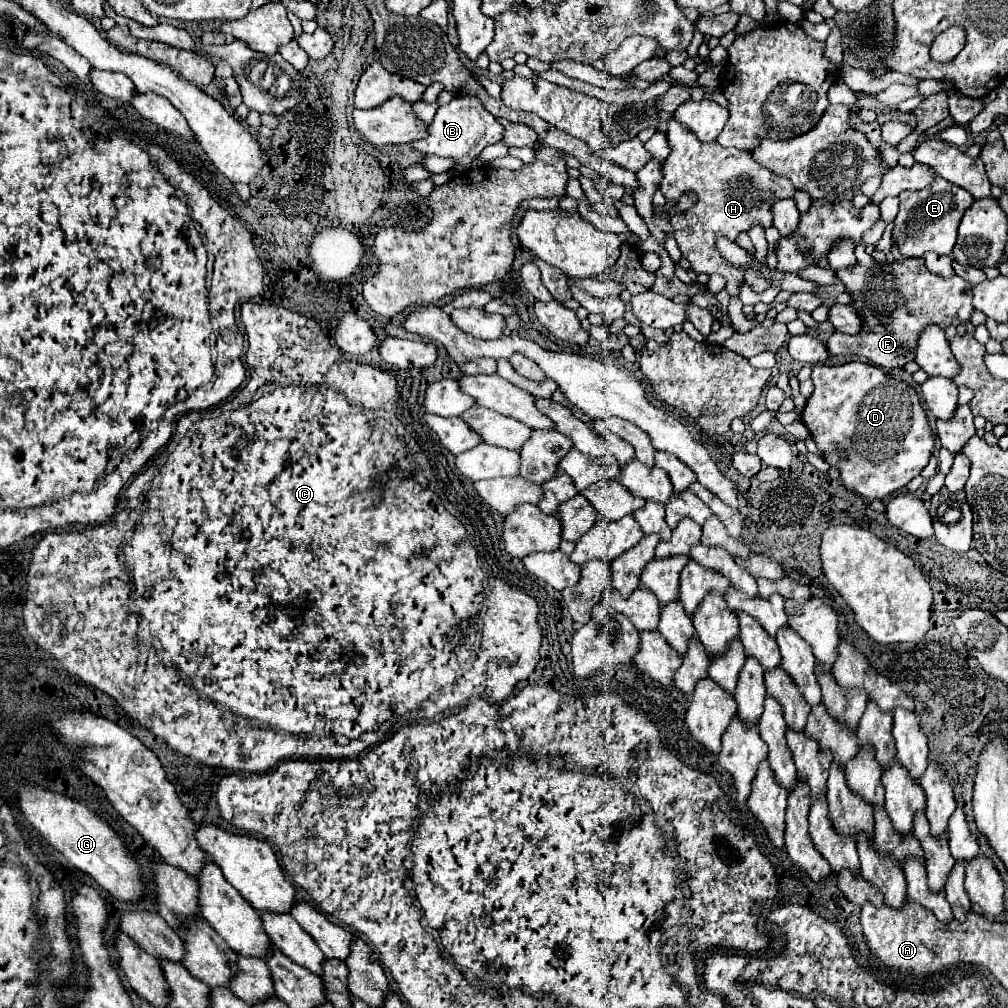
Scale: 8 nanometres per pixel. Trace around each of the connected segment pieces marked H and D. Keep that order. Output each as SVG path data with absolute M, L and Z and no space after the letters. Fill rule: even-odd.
M676 120L668 122L668 146L670 156L662 162L662 182L660 190L666 202L678 204L682 194L696 194L696 204L684 212L678 212L669 219L674 226L674 238L682 250L682 256L692 264L696 274L722 274L728 284L726 290L730 296L738 296L738 284L744 280L742 270L726 262L726 258L716 248L716 240L726 236L736 240L738 234L750 232L752 226L762 226L768 230L772 226L772 202L792 198L796 186L784 176L772 174L768 168L760 166L750 152L724 148L718 142L702 144Z
M848 362L832 368L814 366L810 378L814 382L814 392L806 400L802 422L810 430L822 456L832 466L840 468L840 476L846 488L864 498L882 500L892 492L904 488L928 464L934 450L934 432L928 424L926 410L922 408L922 402L910 384L884 374L878 366L872 366L868 362ZM836 448L842 448L846 452L846 458L840 458L836 454Z

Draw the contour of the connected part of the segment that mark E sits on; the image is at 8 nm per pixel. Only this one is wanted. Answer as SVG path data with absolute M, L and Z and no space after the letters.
M936 176L930 186L916 190L916 192L902 192L898 198L900 198L900 210L894 220L892 238L896 240L900 252L906 258L924 256L930 250L936 254L952 254L962 214L974 202L972 194L968 194L960 186L954 186L954 184L946 182L944 178Z

